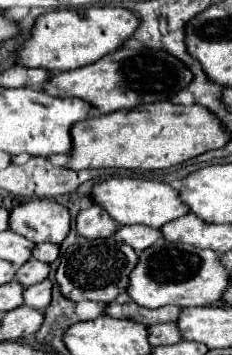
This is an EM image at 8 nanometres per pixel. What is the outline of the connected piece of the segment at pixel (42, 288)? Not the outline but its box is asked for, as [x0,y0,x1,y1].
[24,279,52,309]

